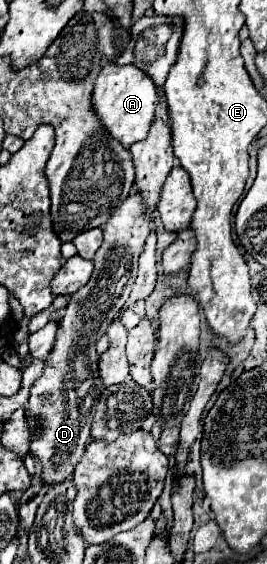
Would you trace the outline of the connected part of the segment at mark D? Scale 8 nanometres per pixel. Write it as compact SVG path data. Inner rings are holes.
M131 193L103 225L103 245L97 249L93 263L95 271L85 287L71 295L67 313L61 319L59 337L53 351L47 355L45 373L31 387L31 397L27 405L27 415L31 421L31 453L41 461L41 481L45 487L55 487L67 481L83 457L89 427L95 415L95 405L103 391L97 369L95 341L107 331L111 319L123 309L129 299L131 287L135 283L137 257L145 245L149 233L147 217L143 215L141 197ZM81 387L81 403L75 397L75 391Z

